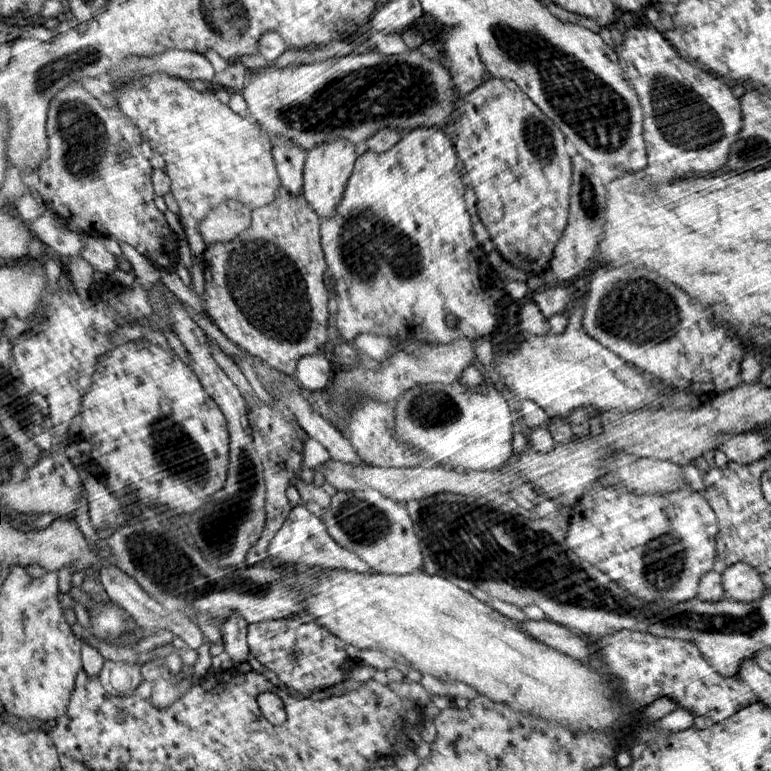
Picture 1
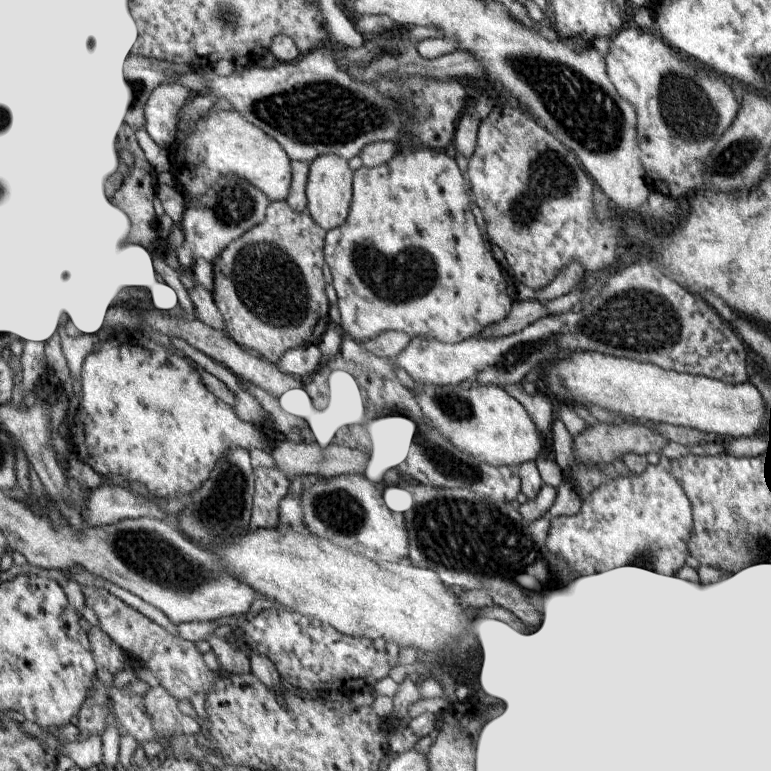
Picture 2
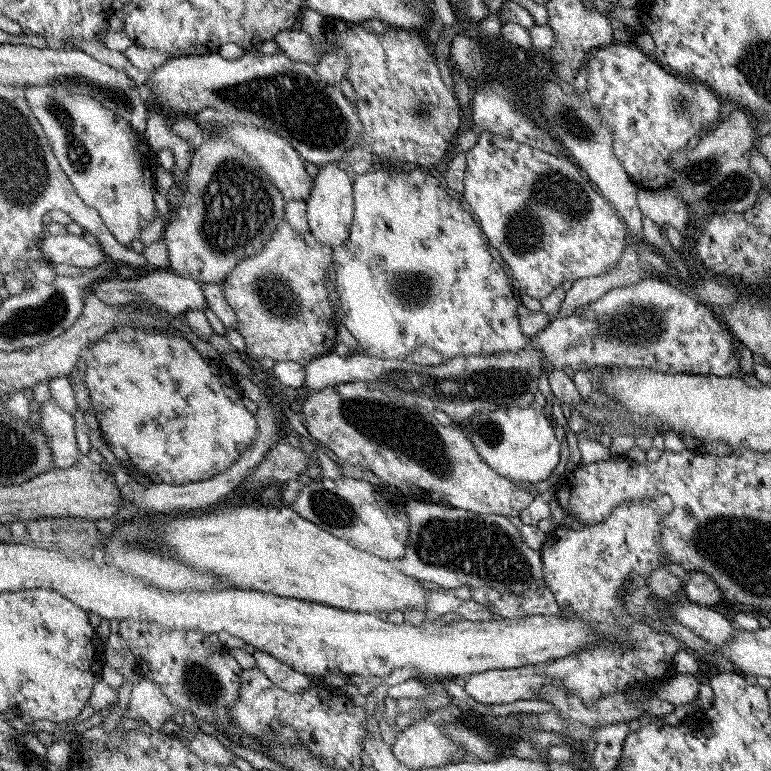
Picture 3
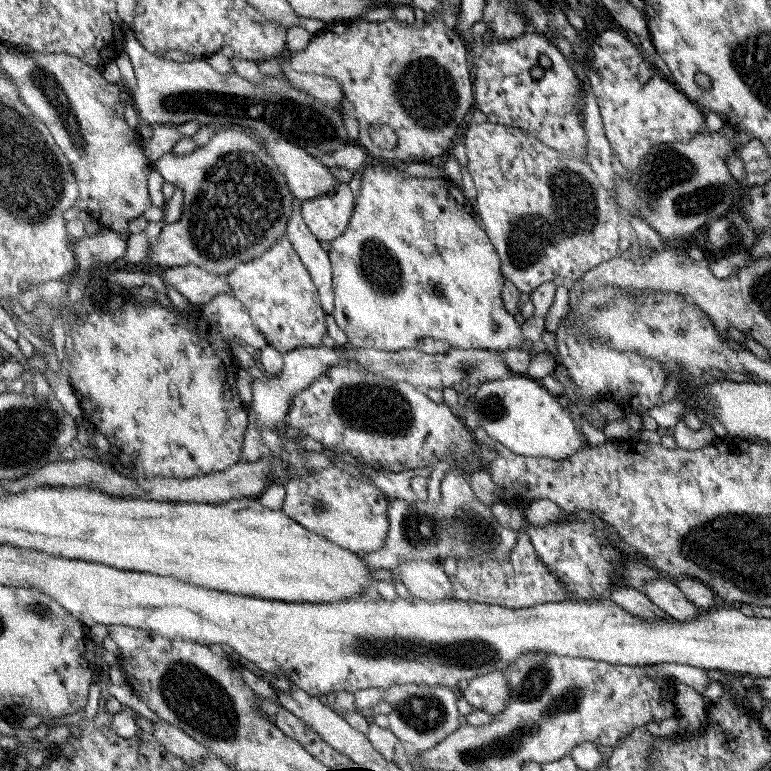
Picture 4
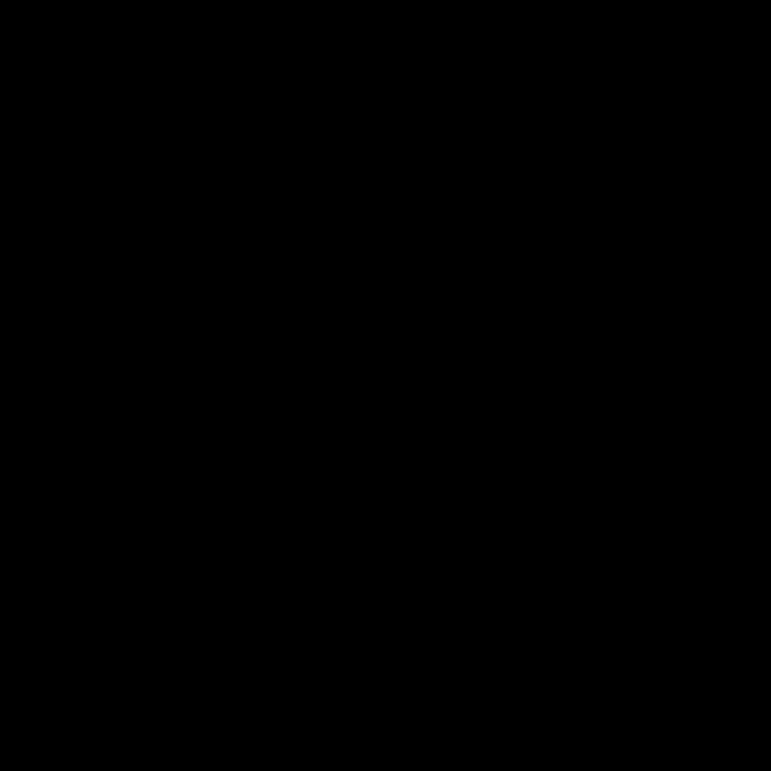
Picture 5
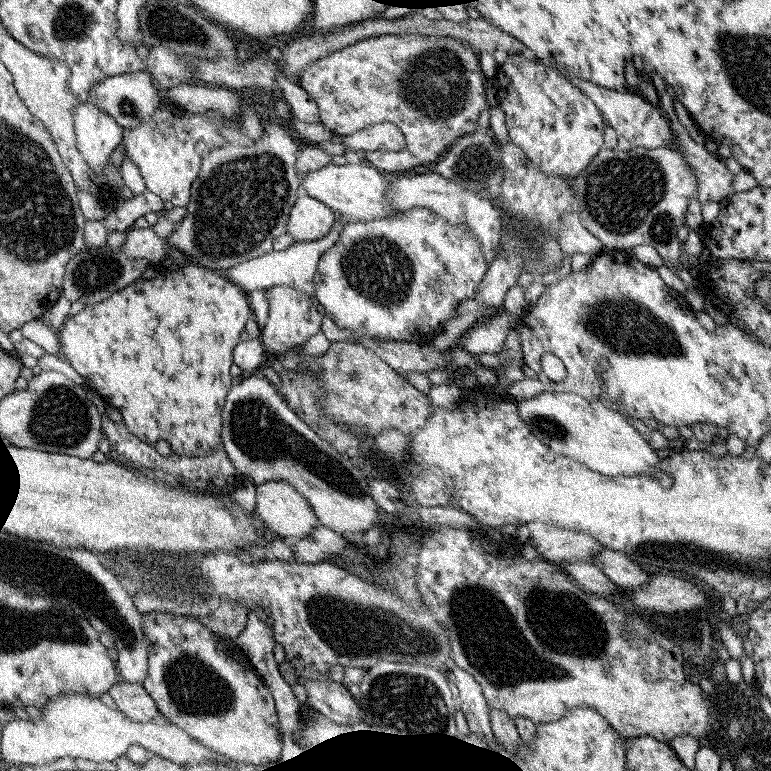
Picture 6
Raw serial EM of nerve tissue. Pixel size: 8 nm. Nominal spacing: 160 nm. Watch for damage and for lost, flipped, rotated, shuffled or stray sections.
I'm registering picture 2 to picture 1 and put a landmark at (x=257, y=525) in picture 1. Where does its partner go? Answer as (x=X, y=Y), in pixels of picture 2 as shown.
(x=251, y=516)

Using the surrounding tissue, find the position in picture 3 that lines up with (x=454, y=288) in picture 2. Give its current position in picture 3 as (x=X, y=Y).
(x=462, y=296)

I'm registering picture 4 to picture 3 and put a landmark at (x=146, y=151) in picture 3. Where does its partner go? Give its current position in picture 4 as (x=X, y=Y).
(x=149, y=152)

